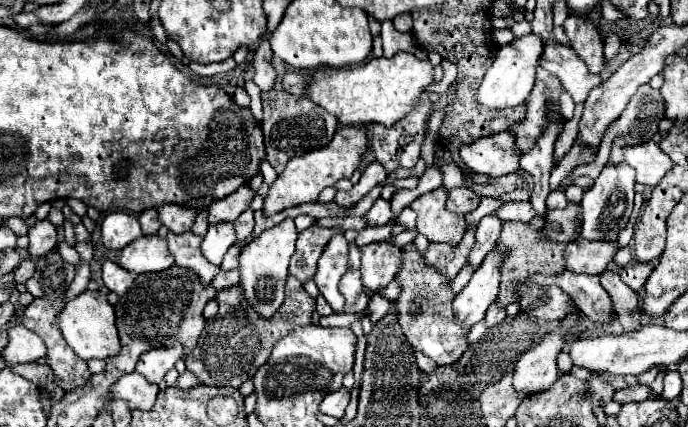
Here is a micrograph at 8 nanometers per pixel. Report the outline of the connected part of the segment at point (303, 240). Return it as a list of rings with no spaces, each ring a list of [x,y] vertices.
[[[312,225],[310,229],[302,231],[296,241],[296,253],[290,259],[290,273],[294,277],[298,277],[300,281],[314,277],[316,263],[324,251],[324,247],[336,233],[342,233],[342,229],[338,229],[338,227],[320,229],[316,225]]]

